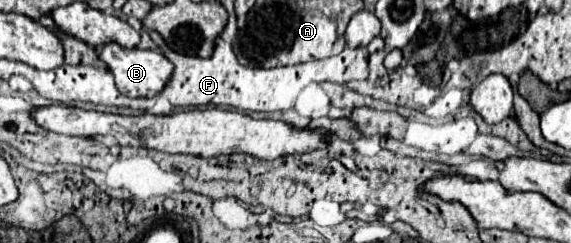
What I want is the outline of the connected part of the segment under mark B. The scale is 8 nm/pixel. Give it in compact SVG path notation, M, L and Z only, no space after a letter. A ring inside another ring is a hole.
M105 44L97 48L97 52L99 52L99 58L113 72L119 92L129 98L151 98L159 94L169 82L169 76L173 76L173 64L163 54L153 50L139 50L139 48L129 50L129 48L121 48L119 44Z

